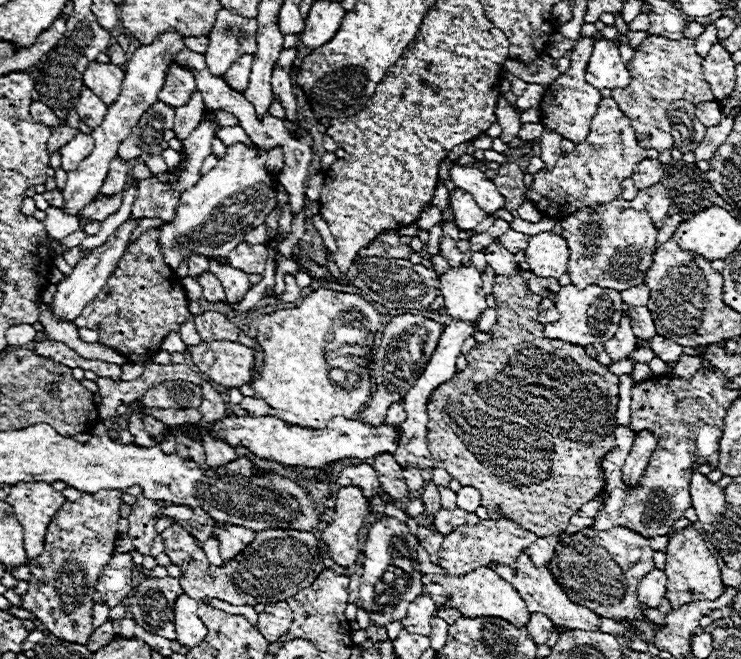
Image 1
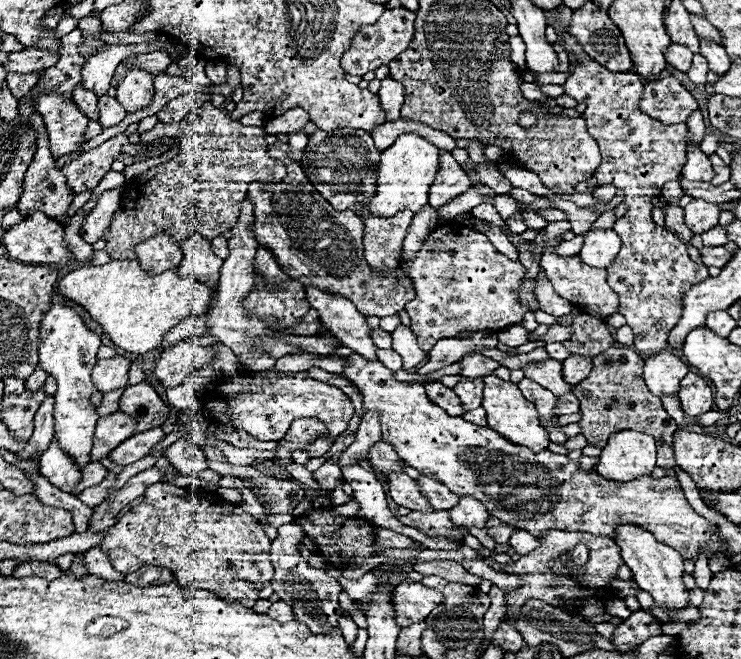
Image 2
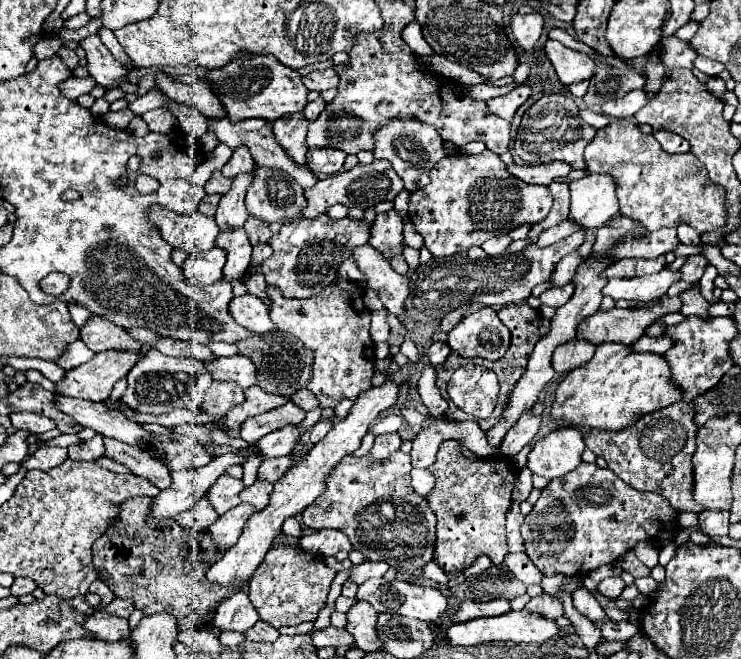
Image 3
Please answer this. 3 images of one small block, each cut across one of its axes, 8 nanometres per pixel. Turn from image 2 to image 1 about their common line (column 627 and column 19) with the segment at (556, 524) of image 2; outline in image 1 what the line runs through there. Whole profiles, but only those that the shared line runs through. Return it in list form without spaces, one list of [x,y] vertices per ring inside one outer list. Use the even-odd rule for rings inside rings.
[[[18,482],[12,486],[6,502],[14,506],[16,518],[24,528],[26,556],[40,556],[46,528],[66,498],[46,482]]]

